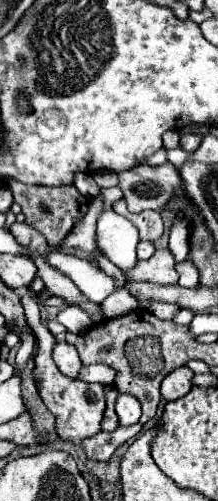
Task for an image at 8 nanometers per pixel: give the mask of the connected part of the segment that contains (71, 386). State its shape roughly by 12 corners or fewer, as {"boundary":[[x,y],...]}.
{"boundary":[[37,297],[23,309],[39,351],[35,375],[57,433],[81,441],[99,433],[105,385],[73,381],[51,359],[53,335],[41,323]]}

